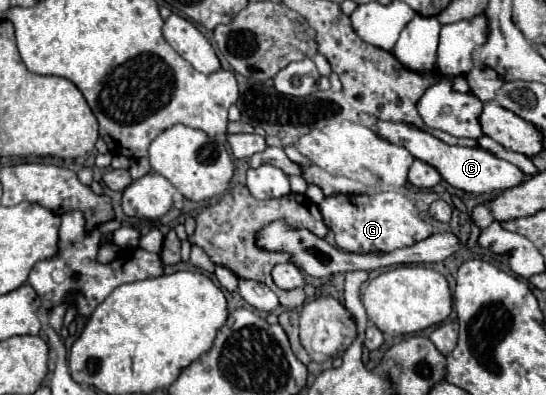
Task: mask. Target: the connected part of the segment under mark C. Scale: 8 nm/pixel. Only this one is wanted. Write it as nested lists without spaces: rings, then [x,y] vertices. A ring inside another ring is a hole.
[[[378,122],[378,134],[382,138],[386,138],[392,144],[398,146],[406,146],[406,150],[410,150],[410,154],[418,160],[424,160],[428,164],[432,164],[440,176],[454,188],[472,192],[472,194],[484,194],[484,192],[494,192],[494,190],[504,190],[504,188],[514,188],[522,182],[522,170],[518,170],[514,164],[510,164],[508,160],[502,160],[494,154],[490,154],[484,148],[466,148],[466,146],[450,146],[442,140],[438,140],[436,136],[418,130],[418,128],[410,128],[408,124],[400,124],[400,122]]]

